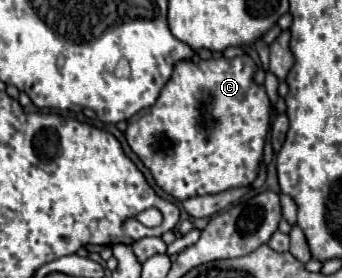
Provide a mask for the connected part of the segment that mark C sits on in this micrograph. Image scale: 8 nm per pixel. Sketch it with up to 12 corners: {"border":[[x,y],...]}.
{"border":[[247,54],[183,60],[127,144],[183,202],[255,182],[271,100]]}

